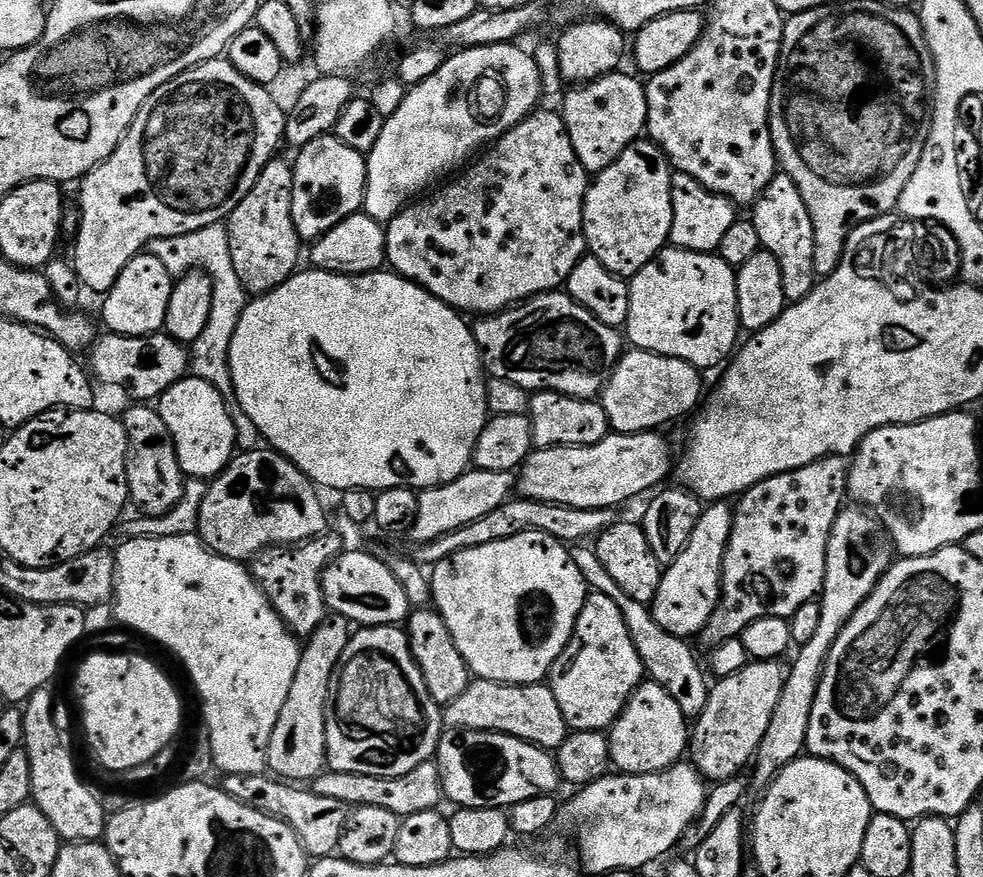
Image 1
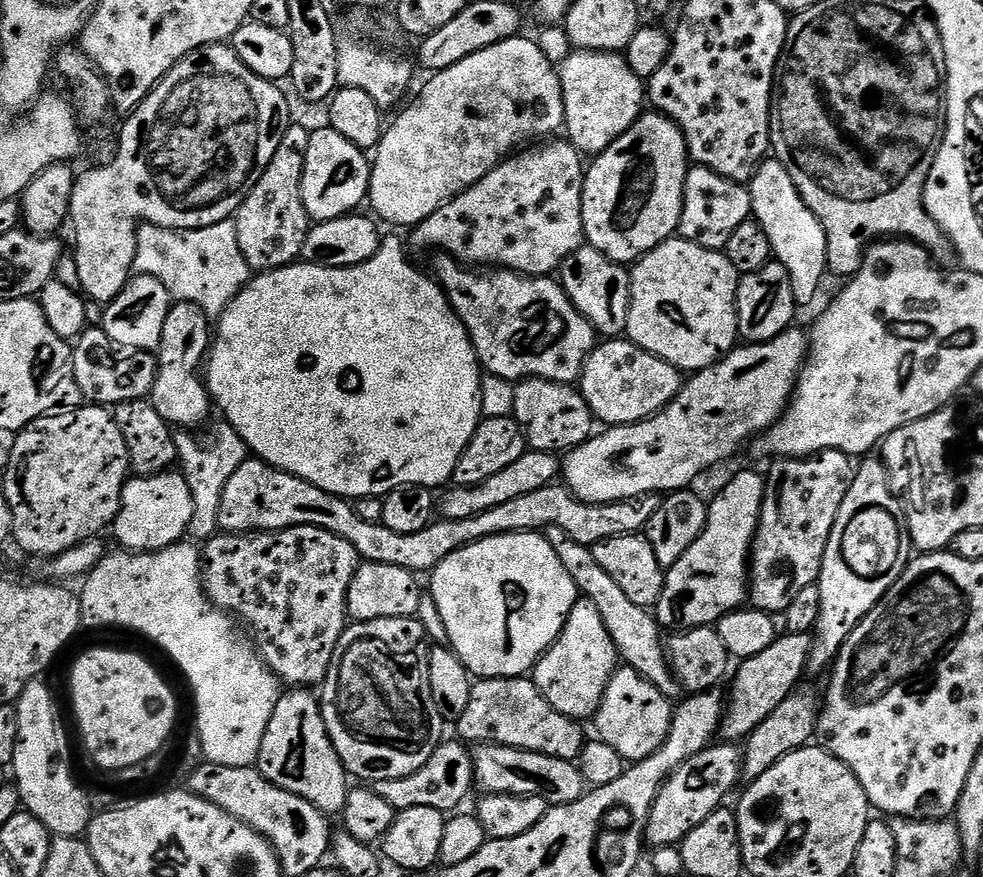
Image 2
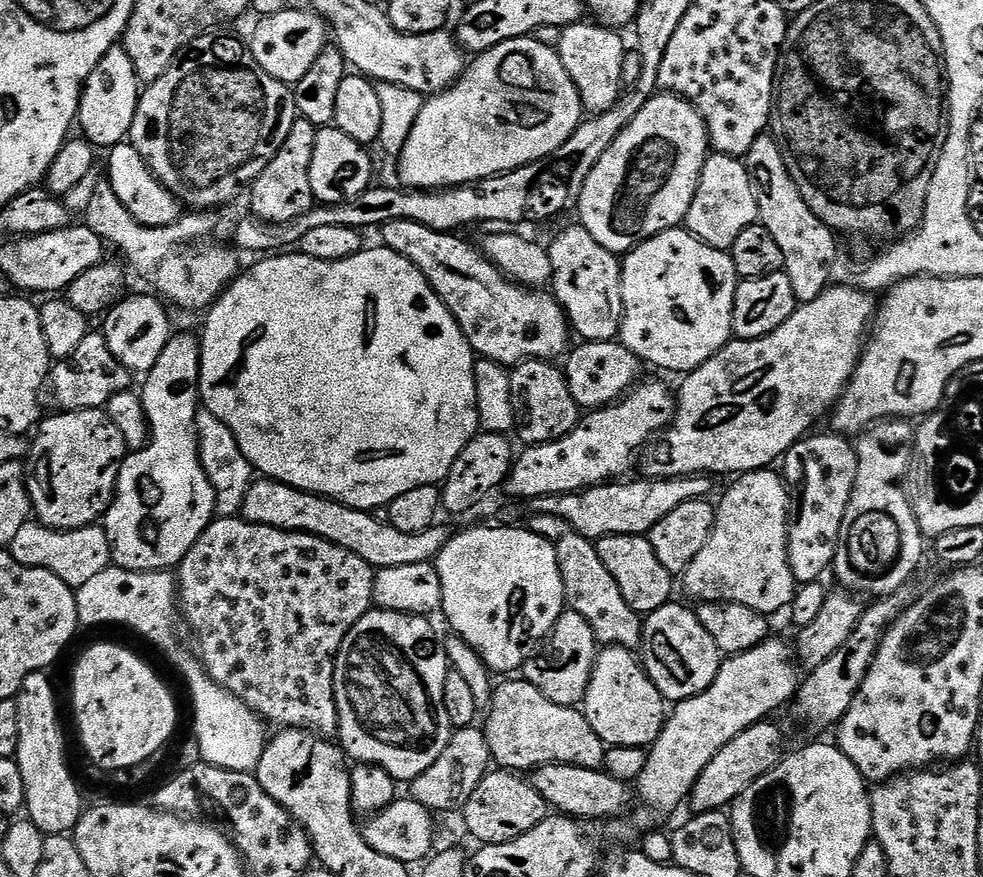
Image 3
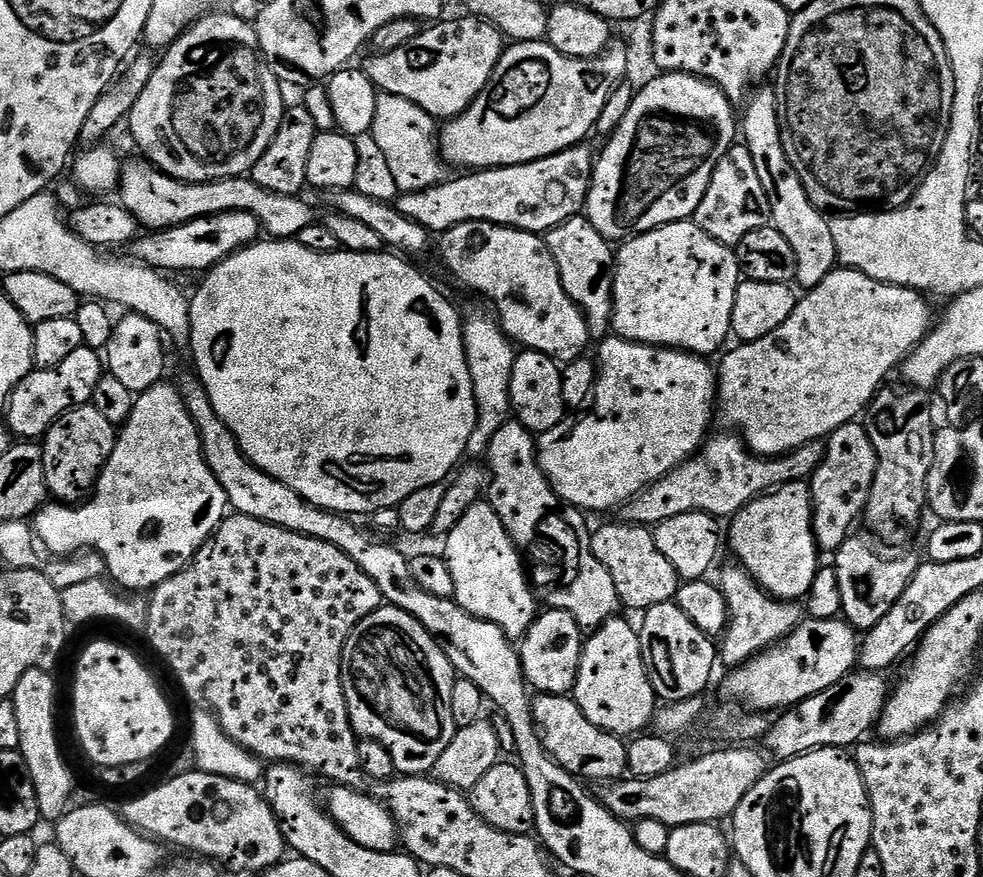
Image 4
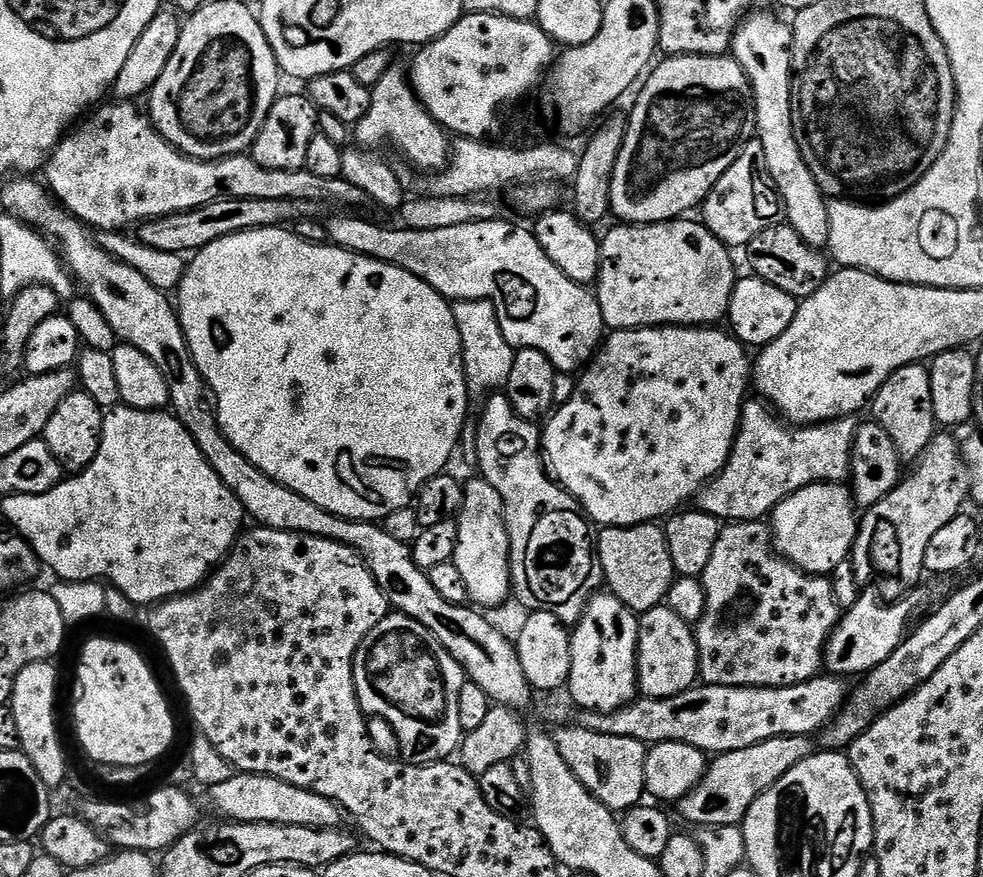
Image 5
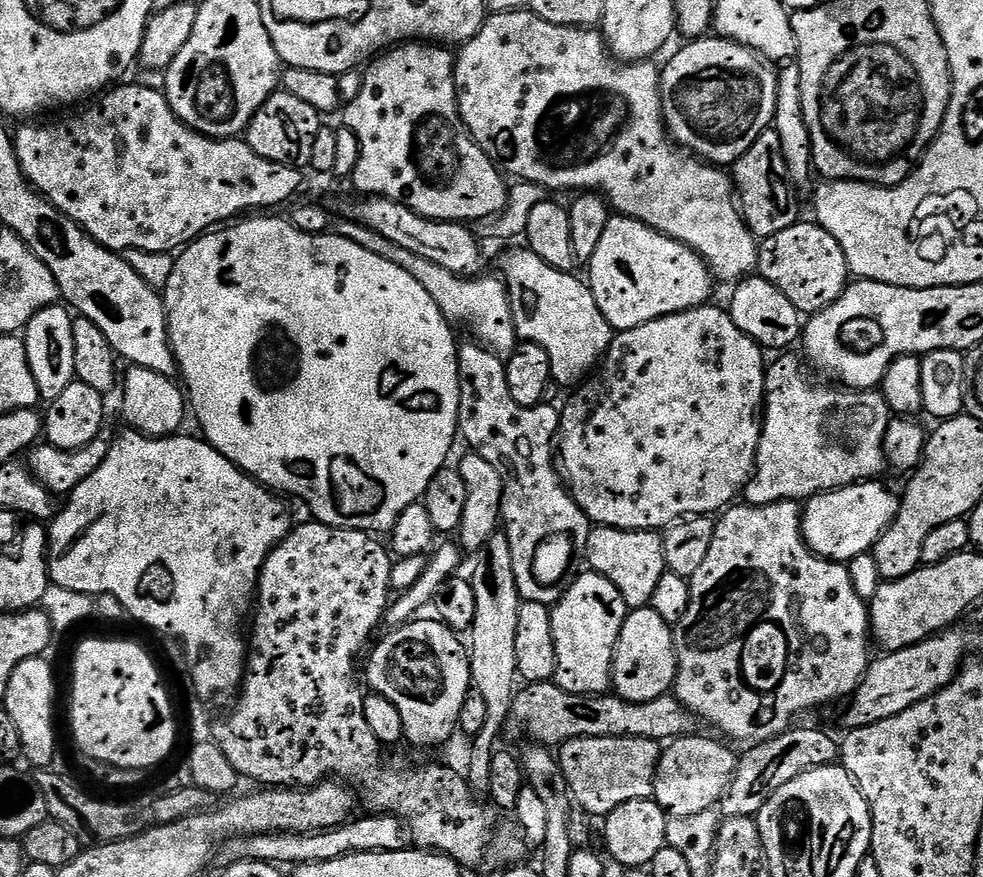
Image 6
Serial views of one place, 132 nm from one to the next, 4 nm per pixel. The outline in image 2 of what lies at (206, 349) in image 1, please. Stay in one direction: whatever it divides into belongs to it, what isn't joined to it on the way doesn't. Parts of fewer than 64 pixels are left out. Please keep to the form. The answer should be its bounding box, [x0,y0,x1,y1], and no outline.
[132,219,250,318]

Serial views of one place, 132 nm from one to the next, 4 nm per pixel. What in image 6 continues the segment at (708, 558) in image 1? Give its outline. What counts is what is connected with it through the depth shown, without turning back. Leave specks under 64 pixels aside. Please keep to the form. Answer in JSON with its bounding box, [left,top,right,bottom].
[803,480,900,562]

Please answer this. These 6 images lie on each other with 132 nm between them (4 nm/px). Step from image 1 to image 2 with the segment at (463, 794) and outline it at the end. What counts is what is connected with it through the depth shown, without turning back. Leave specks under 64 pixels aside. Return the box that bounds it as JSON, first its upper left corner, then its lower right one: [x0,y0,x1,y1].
[471,744,586,806]

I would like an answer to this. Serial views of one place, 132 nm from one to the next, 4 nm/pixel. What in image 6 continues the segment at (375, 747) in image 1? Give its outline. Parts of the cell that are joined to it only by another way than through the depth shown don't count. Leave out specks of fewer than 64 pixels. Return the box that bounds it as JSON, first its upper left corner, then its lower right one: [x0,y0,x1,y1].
[368,618,472,748]

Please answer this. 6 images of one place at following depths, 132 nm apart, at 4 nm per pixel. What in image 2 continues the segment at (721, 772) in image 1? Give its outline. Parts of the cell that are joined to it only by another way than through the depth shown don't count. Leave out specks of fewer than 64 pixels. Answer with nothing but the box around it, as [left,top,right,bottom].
[719,632,812,742]

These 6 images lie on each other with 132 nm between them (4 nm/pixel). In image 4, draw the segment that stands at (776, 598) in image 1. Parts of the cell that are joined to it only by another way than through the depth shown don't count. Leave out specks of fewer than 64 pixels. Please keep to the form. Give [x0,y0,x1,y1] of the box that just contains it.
[810,422,878,553]

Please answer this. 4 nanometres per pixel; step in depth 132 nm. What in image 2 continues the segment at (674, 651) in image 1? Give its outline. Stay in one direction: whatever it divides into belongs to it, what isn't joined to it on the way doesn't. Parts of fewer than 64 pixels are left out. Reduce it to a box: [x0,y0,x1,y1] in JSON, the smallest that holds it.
[546,526,682,701]

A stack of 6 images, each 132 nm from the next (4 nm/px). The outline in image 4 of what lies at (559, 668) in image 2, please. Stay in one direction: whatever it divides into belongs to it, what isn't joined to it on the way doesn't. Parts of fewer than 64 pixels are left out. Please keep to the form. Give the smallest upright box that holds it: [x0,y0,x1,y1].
[518,608,585,696]

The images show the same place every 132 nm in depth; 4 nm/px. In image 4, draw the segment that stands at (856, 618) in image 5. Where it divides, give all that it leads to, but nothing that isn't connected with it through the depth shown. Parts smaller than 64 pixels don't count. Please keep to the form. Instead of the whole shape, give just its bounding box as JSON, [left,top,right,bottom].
[724,618,858,714]

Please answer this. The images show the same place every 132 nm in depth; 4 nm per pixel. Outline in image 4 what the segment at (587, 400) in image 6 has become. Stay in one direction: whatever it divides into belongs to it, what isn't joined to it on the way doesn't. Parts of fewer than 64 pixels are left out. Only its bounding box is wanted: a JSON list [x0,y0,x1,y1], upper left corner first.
[538,334,717,514]

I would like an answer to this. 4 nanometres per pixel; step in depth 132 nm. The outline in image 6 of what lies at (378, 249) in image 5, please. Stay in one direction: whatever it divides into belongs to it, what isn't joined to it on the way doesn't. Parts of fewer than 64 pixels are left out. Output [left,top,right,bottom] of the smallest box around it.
[502,246,614,386]

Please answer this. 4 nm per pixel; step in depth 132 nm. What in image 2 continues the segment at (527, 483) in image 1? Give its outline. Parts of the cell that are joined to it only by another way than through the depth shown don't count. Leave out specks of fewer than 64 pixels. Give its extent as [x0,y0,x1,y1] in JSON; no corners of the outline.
[562,326,808,504]

